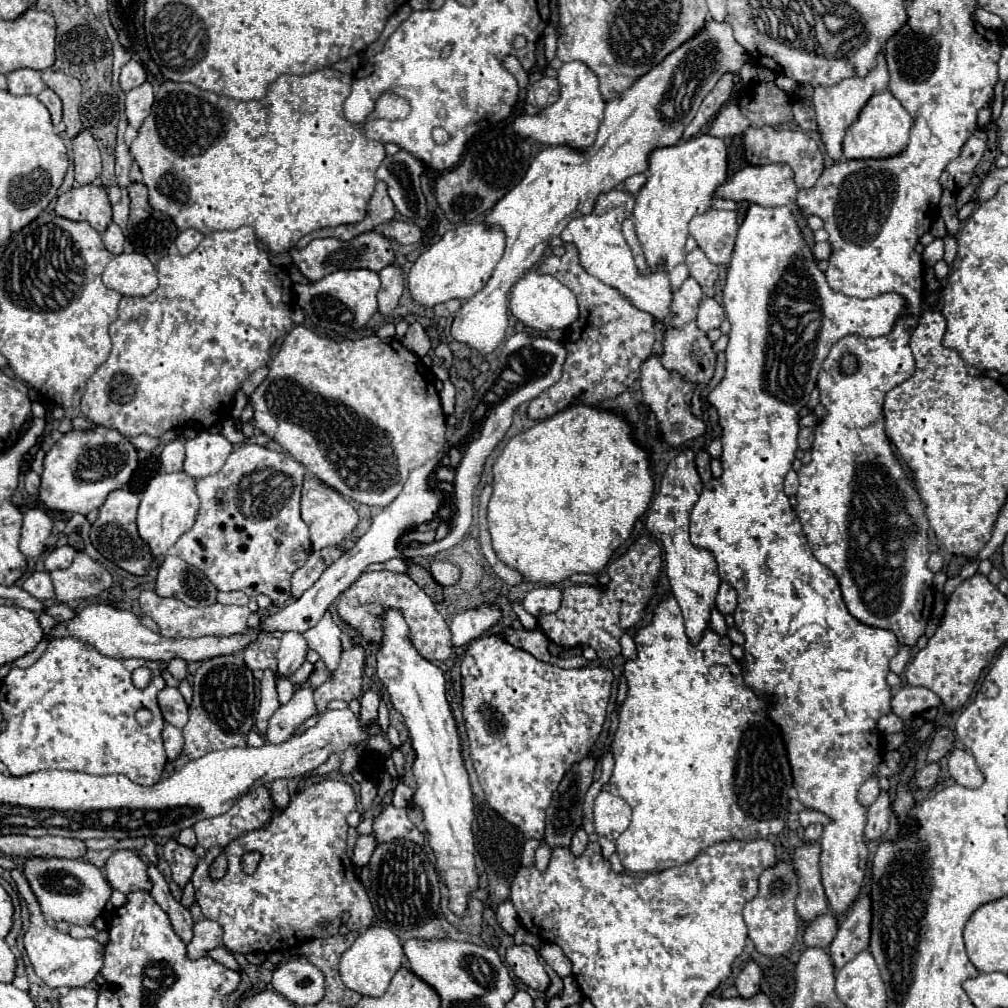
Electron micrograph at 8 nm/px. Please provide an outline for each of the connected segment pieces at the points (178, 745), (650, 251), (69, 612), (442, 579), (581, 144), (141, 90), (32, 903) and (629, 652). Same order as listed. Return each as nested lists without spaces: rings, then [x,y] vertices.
[[[165,725],[165,731],[163,731],[163,741],[165,741],[165,753],[171,761],[179,759],[181,753],[183,753],[183,745],[185,745],[185,739],[183,739],[183,733],[173,727],[173,725]]]
[[[703,133],[671,147],[653,149],[647,171],[651,175],[635,199],[633,221],[647,265],[657,269],[659,261],[665,259],[667,269],[671,271],[685,261],[687,225],[691,217],[707,211],[713,191],[727,179],[727,147],[723,139]]]
[[[57,603],[57,605],[47,607],[47,613],[49,613],[53,619],[57,619],[59,623],[61,623],[61,621],[71,621],[71,619],[75,617],[75,611],[73,611],[69,605],[65,605],[65,603]]]
[[[435,559],[435,561],[431,561],[429,571],[431,571],[433,579],[435,579],[439,585],[443,585],[443,587],[455,585],[455,583],[459,583],[459,579],[461,579],[461,569],[455,567],[455,565],[449,563],[449,561],[439,561],[439,559]]]
[[[581,61],[563,63],[563,67],[557,73],[559,73],[557,81],[561,85],[559,99],[551,107],[545,107],[539,115],[517,117],[511,129],[521,137],[531,137],[545,145],[565,145],[567,143],[573,149],[589,149],[603,121],[603,109],[605,109],[605,99],[599,93],[599,79]]]
[[[149,81],[139,85],[137,89],[131,89],[127,93],[127,101],[125,101],[125,113],[127,113],[129,125],[139,129],[141,123],[145,121],[145,117],[149,115],[153,101],[155,101],[155,93],[153,93],[153,87]]]
[[[19,869],[11,871],[11,877],[17,883],[17,889],[21,895],[25,895],[25,901],[29,905],[31,911],[31,927],[25,933],[25,951],[35,967],[35,973],[49,985],[55,989],[61,987],[85,987],[89,985],[101,971],[103,967],[103,955],[105,955],[105,947],[97,941],[97,939],[73,939],[69,933],[61,933],[59,929],[55,929],[53,925],[49,925],[43,917],[43,913],[39,911],[39,903],[33,895],[33,891],[29,889],[29,883],[25,881],[25,877],[19,873]]]
[[[627,633],[621,637],[621,653],[623,653],[625,659],[633,659],[635,657],[635,641]]]

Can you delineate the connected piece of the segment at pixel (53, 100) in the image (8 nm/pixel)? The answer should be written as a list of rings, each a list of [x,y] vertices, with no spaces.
[[[43,89],[37,99],[49,109],[49,113],[53,117],[53,125],[59,125],[61,123],[61,99],[51,89]]]

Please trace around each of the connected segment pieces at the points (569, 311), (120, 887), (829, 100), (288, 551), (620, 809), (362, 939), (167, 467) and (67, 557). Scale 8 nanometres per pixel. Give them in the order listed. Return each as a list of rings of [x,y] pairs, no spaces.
[[[533,269],[525,273],[511,289],[509,295],[509,309],[517,321],[521,321],[525,327],[533,327],[539,331],[549,331],[549,329],[567,329],[579,315],[575,295],[559,283],[551,275],[539,275]]]
[[[135,849],[115,851],[105,865],[107,881],[113,889],[121,893],[133,891],[151,891],[151,881],[147,875],[147,863],[139,857]]]
[[[883,53],[877,55],[877,65],[865,75],[865,77],[849,77],[849,79],[841,79],[837,85],[831,87],[821,87],[817,85],[813,91],[813,107],[815,107],[815,115],[817,115],[817,125],[819,125],[819,133],[823,137],[823,143],[827,147],[829,157],[833,159],[841,159],[843,151],[841,151],[841,141],[845,135],[845,129],[857,119],[861,107],[867,103],[867,99],[877,93],[887,89],[889,83],[889,73],[887,73],[887,65],[885,65],[885,57]]]
[[[245,443],[237,447],[219,473],[197,479],[197,495],[201,499],[201,509],[195,527],[189,533],[181,535],[175,543],[175,555],[203,571],[219,591],[239,589],[249,597],[267,595],[273,605],[281,607],[291,597],[289,581],[293,571],[305,565],[307,557],[311,555],[309,529],[299,513],[303,479],[305,467],[291,455],[271,451],[255,443]]]
[[[601,791],[593,803],[595,815],[595,831],[603,837],[617,839],[631,823],[631,809],[629,805],[607,791]]]
[[[367,927],[365,931],[359,933],[359,937],[353,941],[353,945],[341,955],[341,961],[339,961],[339,973],[341,973],[341,979],[343,983],[361,993],[361,995],[369,995],[369,997],[381,997],[395,971],[407,963],[407,957],[405,957],[405,951],[403,951],[403,945],[399,941],[399,937],[385,929],[385,927]]]
[[[175,439],[171,443],[167,443],[161,451],[161,465],[163,465],[163,471],[167,473],[175,473],[175,471],[181,471],[183,469],[183,461],[185,461],[185,445],[183,441]]]
[[[65,545],[65,547],[55,547],[47,559],[45,559],[45,569],[47,571],[55,571],[55,569],[67,569],[73,563],[75,557],[75,549]]]

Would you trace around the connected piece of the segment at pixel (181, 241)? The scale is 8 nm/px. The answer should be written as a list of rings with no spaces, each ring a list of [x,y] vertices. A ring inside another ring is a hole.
[[[187,229],[187,231],[181,231],[175,245],[179,249],[179,255],[189,255],[199,243],[203,241],[203,233],[197,231],[197,229]]]

